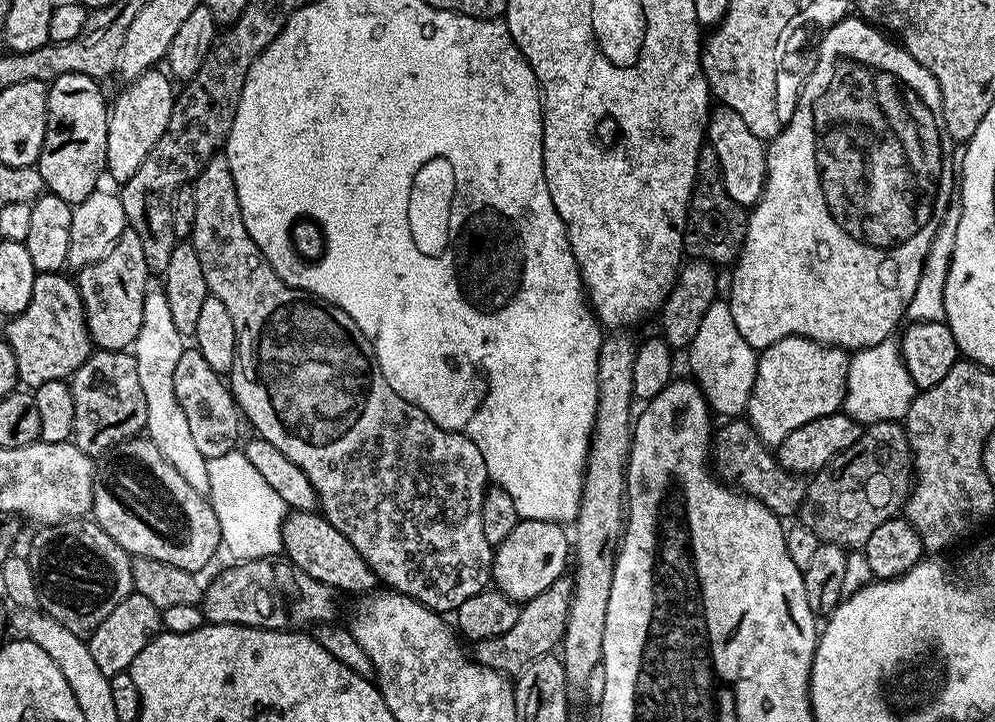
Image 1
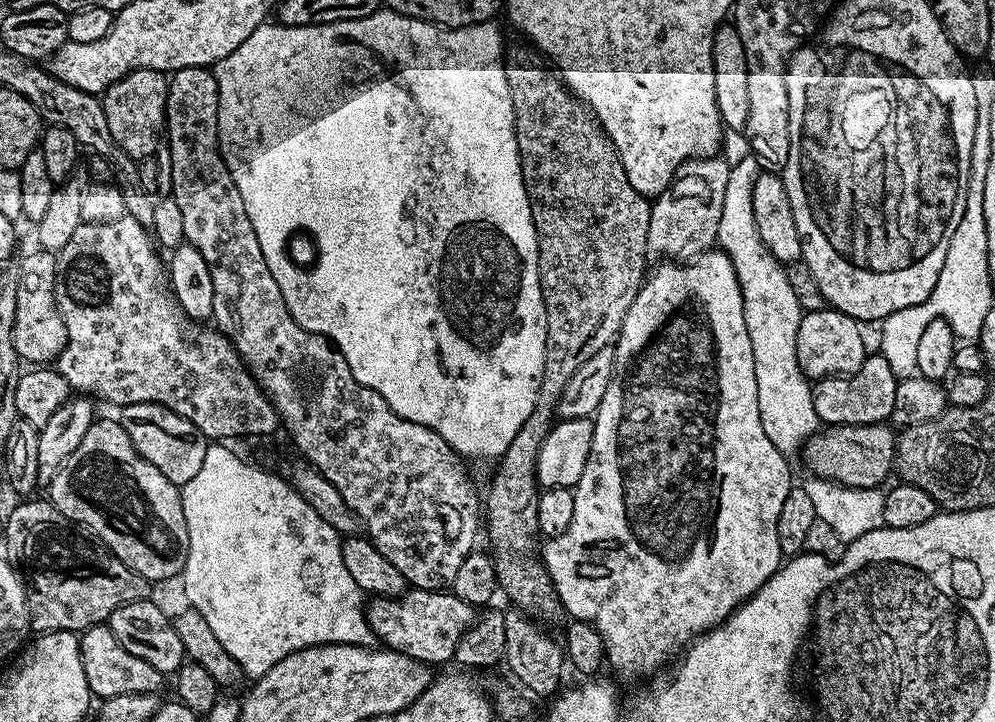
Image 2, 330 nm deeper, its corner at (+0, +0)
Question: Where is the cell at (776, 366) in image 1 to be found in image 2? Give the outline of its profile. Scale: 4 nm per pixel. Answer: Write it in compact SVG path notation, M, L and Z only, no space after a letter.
M824 307L817 312L804 312L798 326L798 366L809 381L826 376L851 376L862 366L866 355L861 321L850 318L834 308Z

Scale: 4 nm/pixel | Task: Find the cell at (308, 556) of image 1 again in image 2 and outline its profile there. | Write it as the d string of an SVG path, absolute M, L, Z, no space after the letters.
M410 588L400 598L373 597L365 607L370 628L387 648L408 655L427 666L449 662L456 655L462 634L477 617L475 607L454 595L450 590L428 591Z

